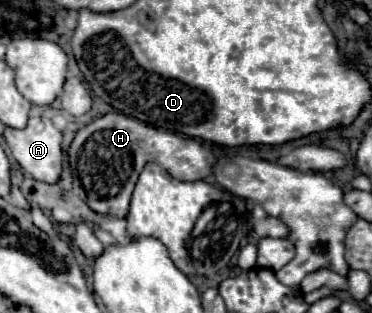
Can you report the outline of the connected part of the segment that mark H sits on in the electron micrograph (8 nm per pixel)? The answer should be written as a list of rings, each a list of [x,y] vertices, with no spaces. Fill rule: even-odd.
[[[118,112],[104,114],[80,128],[70,146],[70,166],[86,192],[88,206],[100,214],[116,218],[128,216],[130,196],[146,162],[160,164],[176,180],[206,180],[212,174],[214,156],[194,138],[152,128]],[[92,190],[98,194],[100,202],[92,202]]]

